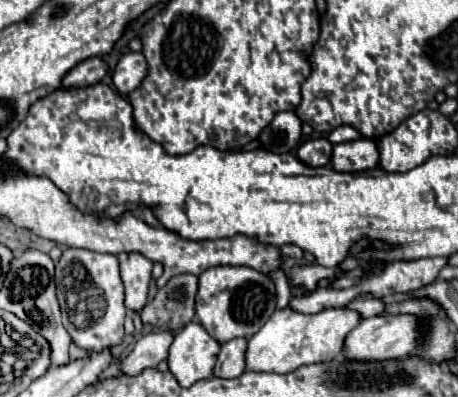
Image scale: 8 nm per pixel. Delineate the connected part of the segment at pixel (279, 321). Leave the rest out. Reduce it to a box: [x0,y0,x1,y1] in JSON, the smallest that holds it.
[246,307,362,373]

